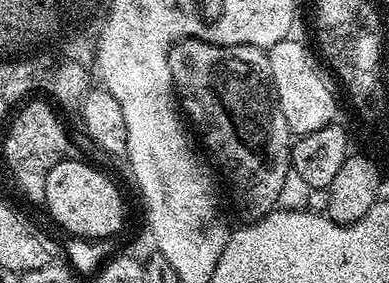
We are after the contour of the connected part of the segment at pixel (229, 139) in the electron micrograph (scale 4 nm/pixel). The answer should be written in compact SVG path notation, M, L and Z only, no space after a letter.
M190 38L174 44L169 52L169 65L180 111L192 127L193 124L197 127L210 154L225 167L225 180L229 183L234 202L249 215L250 221L274 211L283 178L287 178L291 171L291 133L287 118L283 118L283 110L277 104L268 51L246 44L208 44L206 40Z

